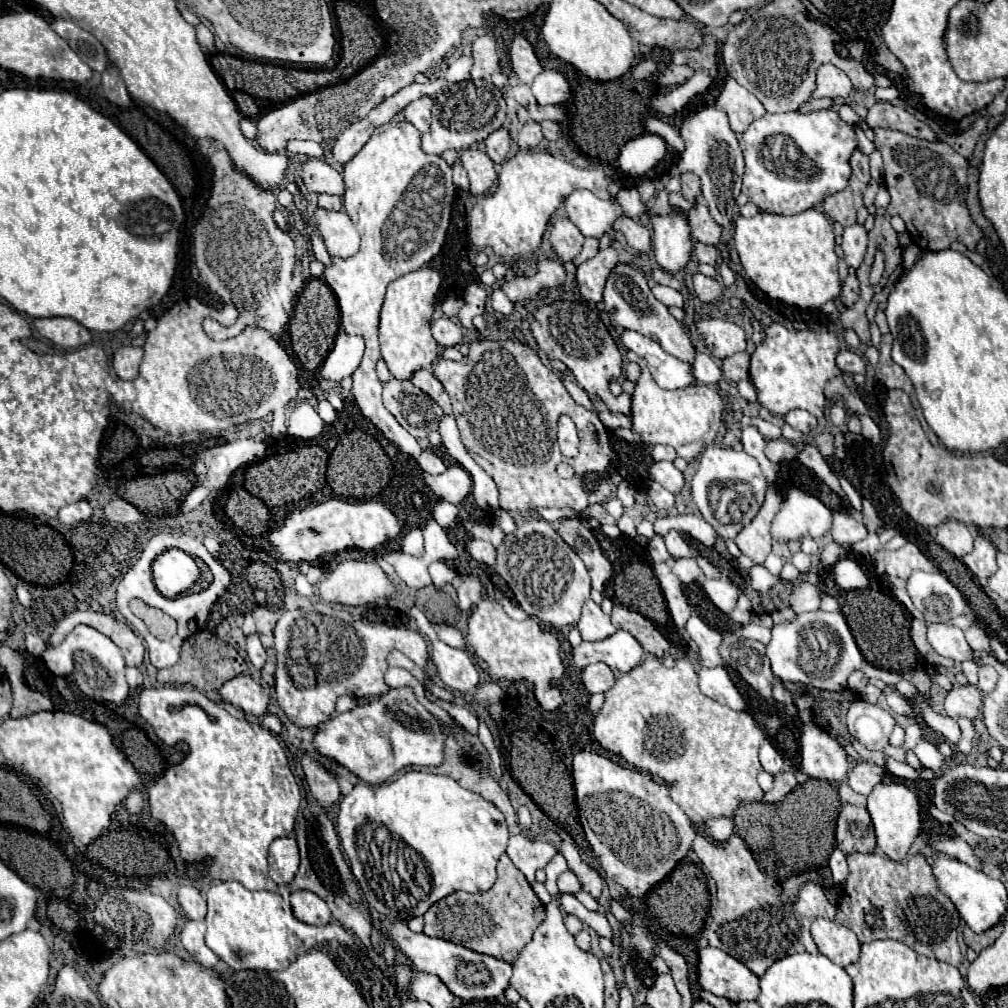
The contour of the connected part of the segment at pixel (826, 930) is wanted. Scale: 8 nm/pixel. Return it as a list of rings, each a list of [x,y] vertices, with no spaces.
[[[817,917],[811,925],[811,935],[819,951],[833,963],[841,967],[857,963],[861,955],[861,943],[849,927],[837,925],[835,921],[829,921],[825,917]]]

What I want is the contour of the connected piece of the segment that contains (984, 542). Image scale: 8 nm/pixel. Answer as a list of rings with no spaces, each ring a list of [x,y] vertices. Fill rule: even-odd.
[[[981,535],[975,537],[975,547],[971,553],[967,553],[961,561],[973,571],[973,575],[979,581],[985,581],[987,577],[991,577],[997,571],[997,563],[995,563],[995,553],[997,549],[993,547],[993,543]]]

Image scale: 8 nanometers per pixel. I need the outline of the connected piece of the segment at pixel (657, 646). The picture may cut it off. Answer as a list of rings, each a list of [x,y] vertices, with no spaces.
[[[615,605],[613,607],[613,613],[611,613],[611,623],[617,627],[617,629],[625,629],[629,631],[639,643],[641,647],[663,659],[663,655],[669,651],[669,641],[661,635],[661,631],[655,627],[653,621],[649,621],[647,617],[643,617],[641,613],[625,607],[625,605]]]

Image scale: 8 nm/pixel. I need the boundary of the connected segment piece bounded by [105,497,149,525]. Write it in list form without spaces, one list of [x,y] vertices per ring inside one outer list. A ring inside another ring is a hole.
[[[113,499],[107,507],[105,507],[105,515],[107,519],[115,521],[115,523],[121,523],[121,525],[131,525],[135,521],[141,521],[141,519],[149,519],[149,515],[141,513],[139,509],[135,509],[131,503],[123,501],[123,499]]]

